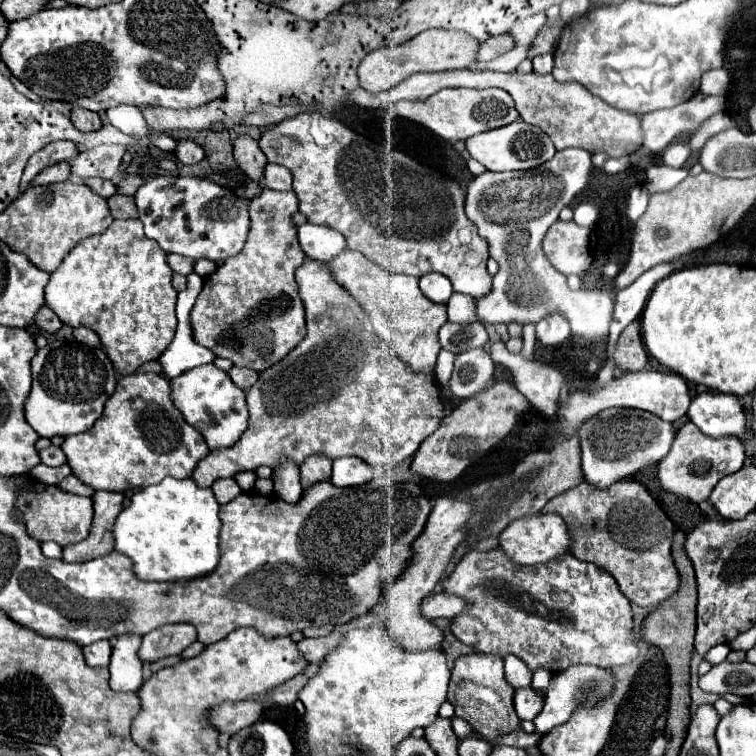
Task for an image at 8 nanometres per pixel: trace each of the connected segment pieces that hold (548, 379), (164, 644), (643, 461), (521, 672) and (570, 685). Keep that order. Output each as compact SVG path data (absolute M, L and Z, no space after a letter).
M495 342L491 346L491 358L511 370L517 390L535 406L537 412L545 416L553 416L557 412L563 376L555 366L509 354L503 342Z
M167 624L143 636L139 658L143 662L155 662L165 656L181 654L195 640L197 640L197 632L193 624Z
M609 408L585 422L579 430L583 450L583 476L591 486L607 488L651 464L659 464L671 450L675 426L659 416L631 408Z
M505 656L505 678L511 682L513 688L523 688L531 684L531 670L527 664L517 656Z
M577 664L577 666L569 666L563 672L557 672L555 676L551 676L547 694L545 694L545 706L541 710L541 714L533 720L537 726L539 734L547 734L547 730L551 730L553 726L565 724L571 714L579 708L595 708L603 702L603 698L607 700L613 694L615 688L615 676L609 668L601 668L601 666L591 666L591 664Z

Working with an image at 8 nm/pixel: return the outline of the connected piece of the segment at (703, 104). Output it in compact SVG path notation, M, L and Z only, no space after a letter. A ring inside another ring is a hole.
M707 96L705 100L687 100L673 108L655 110L641 116L643 148L651 154L663 152L671 142L681 136L691 136L705 122L705 118L721 112L725 104L723 96Z

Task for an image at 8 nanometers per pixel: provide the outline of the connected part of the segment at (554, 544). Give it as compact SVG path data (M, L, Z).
M531 514L513 520L501 534L499 534L501 550L521 566L537 566L557 560L571 552L571 534L565 520L559 514Z

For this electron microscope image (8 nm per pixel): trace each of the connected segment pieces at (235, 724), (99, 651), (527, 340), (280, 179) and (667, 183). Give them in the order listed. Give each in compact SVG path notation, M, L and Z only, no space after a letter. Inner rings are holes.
M243 700L243 702L225 702L211 710L209 720L213 726L217 726L219 732L233 736L245 726L251 726L257 722L263 714L265 706L259 700Z
M99 640L95 644L89 644L83 648L85 662L89 666L109 666L111 658L111 642L109 640Z
M525 324L523 326L523 356L525 358L533 358L533 350L535 350L535 326Z
M267 164L263 184L271 190L283 190L283 192L293 190L291 188L291 172L285 170L283 166L275 166L275 164Z
M651 164L647 168L647 190L651 194L671 190L689 176L689 168L669 168L665 164Z

